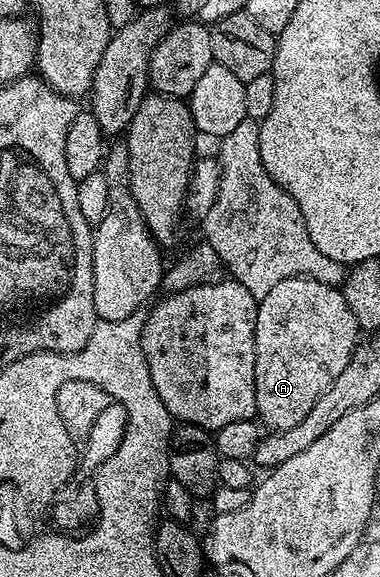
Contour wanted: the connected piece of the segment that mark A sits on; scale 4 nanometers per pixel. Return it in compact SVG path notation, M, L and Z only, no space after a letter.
M292 278L275 284L267 296L260 298L255 320L255 404L260 425L275 431L299 424L299 420L311 412L315 400L335 384L335 376L347 368L359 345L357 334L359 327L355 316L338 287L310 278Z

